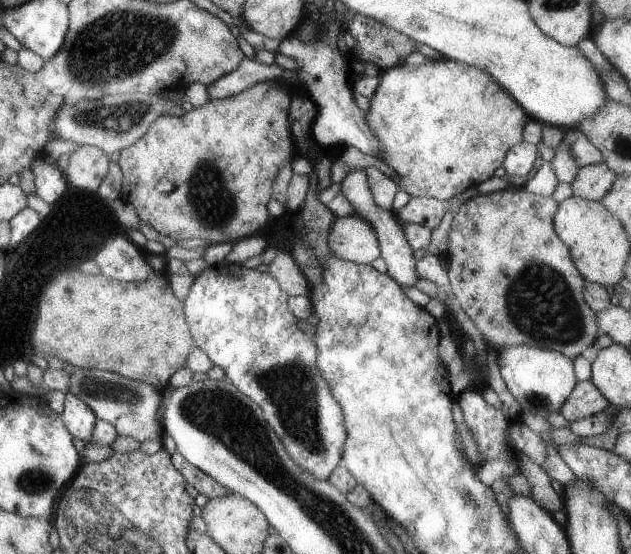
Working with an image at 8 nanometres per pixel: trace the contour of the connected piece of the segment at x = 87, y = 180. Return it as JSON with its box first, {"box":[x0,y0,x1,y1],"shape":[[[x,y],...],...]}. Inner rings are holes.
{"box":[63,146,110,192],"shape":[[[80,146],[69,154],[69,162],[63,171],[65,181],[75,189],[98,192],[105,175],[109,173],[110,157],[101,149]]]}

